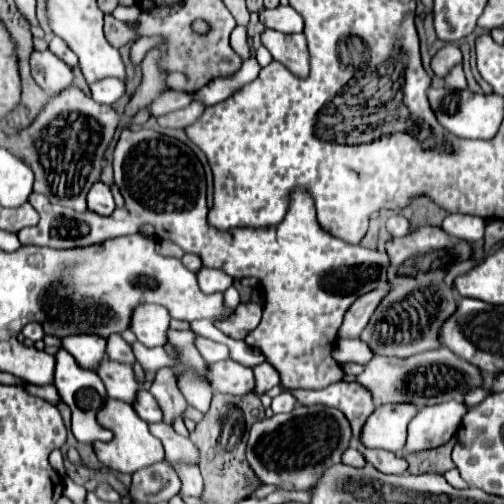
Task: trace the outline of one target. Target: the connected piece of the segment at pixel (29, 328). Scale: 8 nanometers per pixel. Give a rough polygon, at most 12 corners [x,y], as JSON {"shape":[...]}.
{"shape":[[28,323],[22,329],[26,339],[38,341],[44,337],[40,323]]}

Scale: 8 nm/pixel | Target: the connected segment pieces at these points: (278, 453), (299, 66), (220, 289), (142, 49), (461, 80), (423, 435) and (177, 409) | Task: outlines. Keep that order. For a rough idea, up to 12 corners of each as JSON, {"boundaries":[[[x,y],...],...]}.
{"boundaries":[[[298,405],[254,423],[262,483],[310,489],[352,437],[338,409]],[[266,29],[262,45],[296,77],[308,77],[304,33]],[[200,267],[200,289],[206,293],[224,293],[232,277],[218,269]],[[158,37],[136,39],[130,47],[130,61],[138,67]],[[462,63],[444,77],[452,89],[466,89]],[[422,407],[408,425],[406,451],[450,441],[468,407]],[[160,369],[150,393],[156,397],[164,423],[184,417],[186,399],[172,381],[170,369]]]}

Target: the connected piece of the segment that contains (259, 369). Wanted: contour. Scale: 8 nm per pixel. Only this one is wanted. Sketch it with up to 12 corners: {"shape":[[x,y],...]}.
{"shape":[[270,363],[254,367],[256,393],[280,385],[278,371]]}

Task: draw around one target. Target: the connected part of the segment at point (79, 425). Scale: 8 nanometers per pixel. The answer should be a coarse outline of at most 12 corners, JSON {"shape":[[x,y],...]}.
{"shape":[[62,347],[54,385],[72,409],[78,441],[110,441],[96,413],[106,401],[100,377]]}

